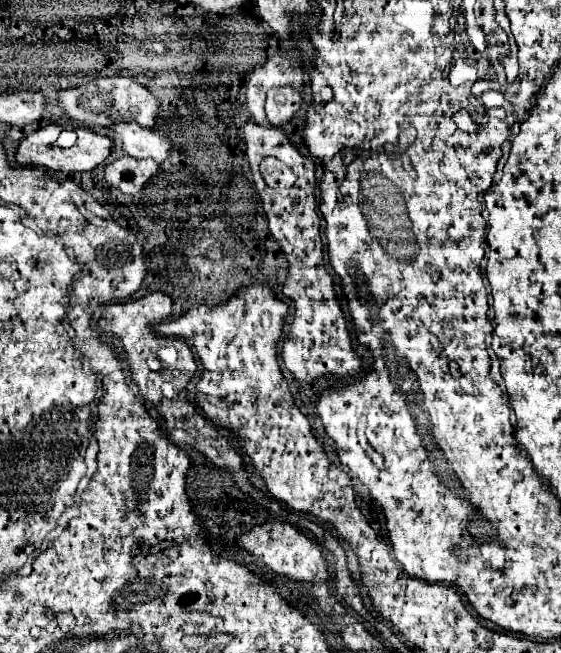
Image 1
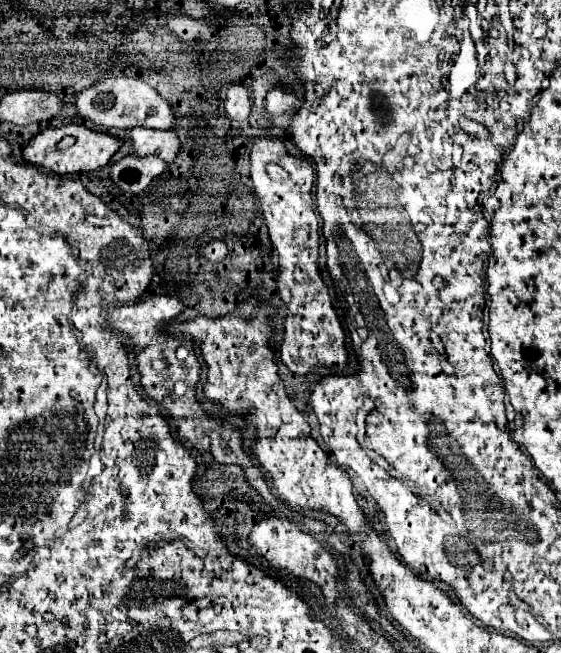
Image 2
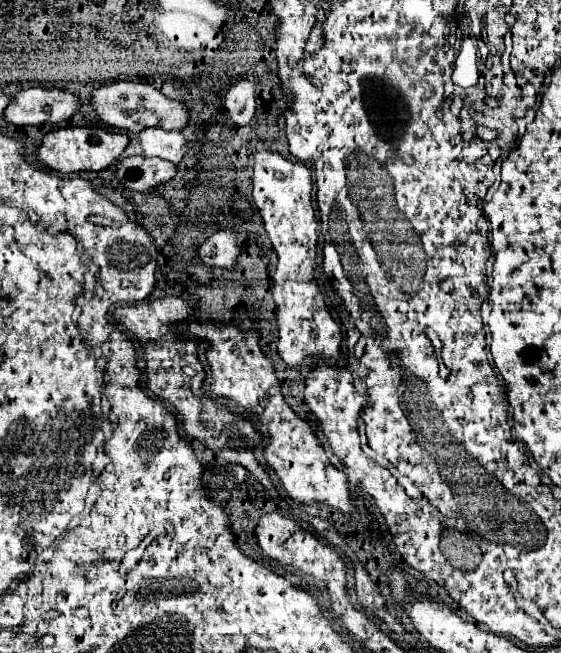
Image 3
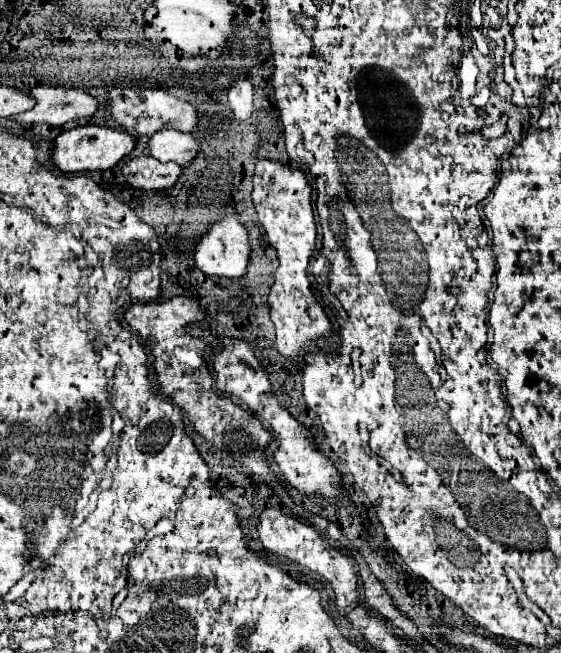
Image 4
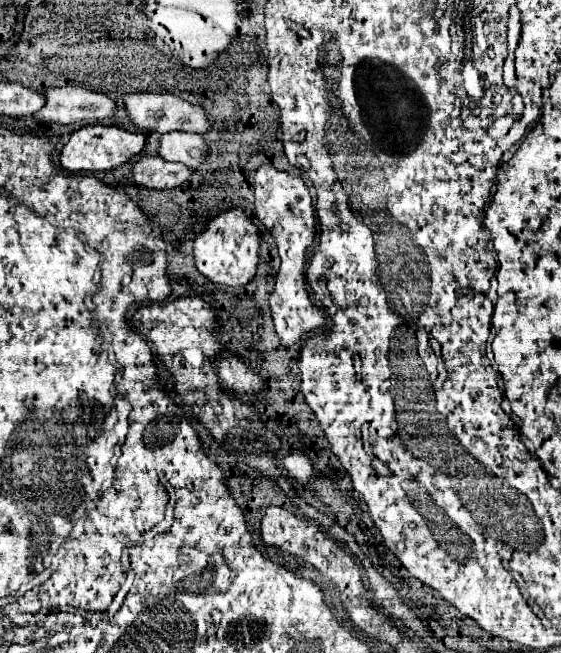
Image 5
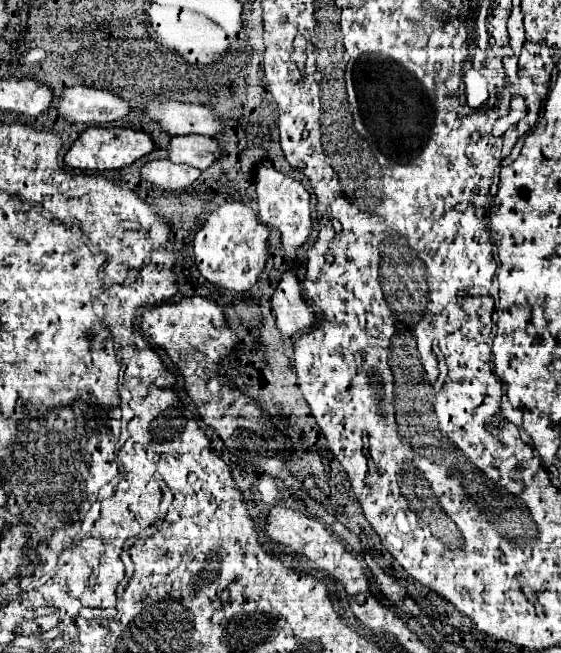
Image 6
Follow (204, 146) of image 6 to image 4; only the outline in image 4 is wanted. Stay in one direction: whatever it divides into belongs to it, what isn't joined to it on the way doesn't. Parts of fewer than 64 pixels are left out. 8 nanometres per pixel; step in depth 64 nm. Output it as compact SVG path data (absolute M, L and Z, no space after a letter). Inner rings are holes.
M160 130L148 140L148 146L160 162L176 162L180 166L188 166L200 154L198 140L180 130Z

